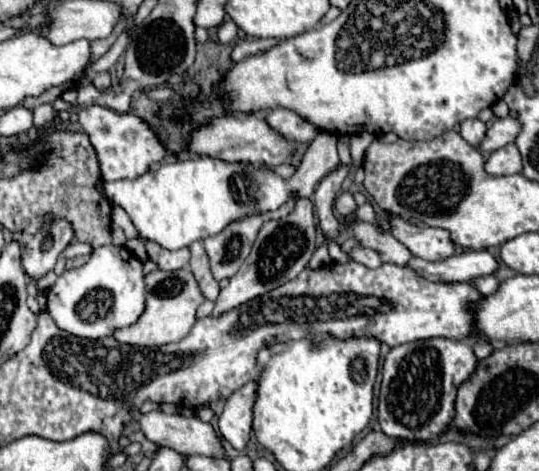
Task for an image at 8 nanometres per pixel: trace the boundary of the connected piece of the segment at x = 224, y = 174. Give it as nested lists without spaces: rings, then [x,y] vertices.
[[[319,133],[305,151],[295,175],[289,179],[249,163],[227,163],[223,159],[203,155],[187,161],[161,163],[139,179],[101,183],[101,187],[107,199],[111,197],[113,205],[127,211],[143,239],[157,241],[161,247],[175,251],[189,247],[193,241],[217,235],[233,221],[275,211],[291,197],[311,197],[317,183],[341,165],[335,143],[337,137],[333,133]]]

